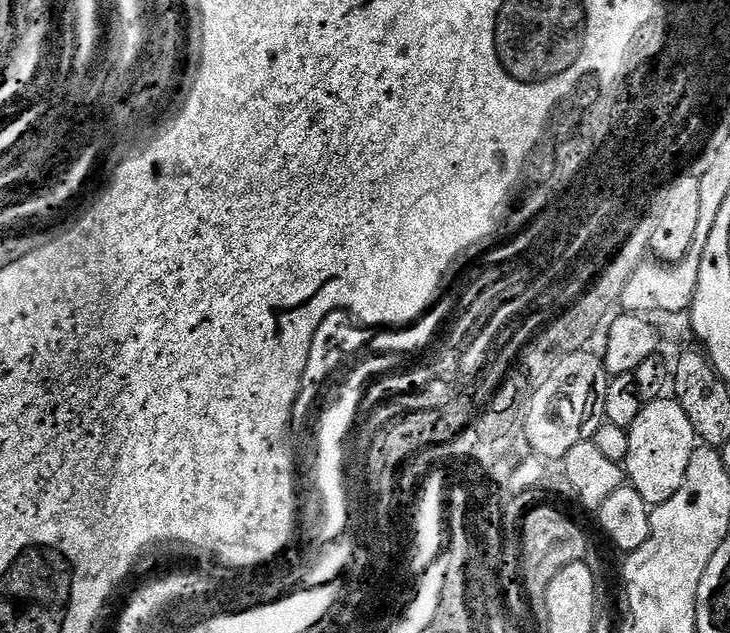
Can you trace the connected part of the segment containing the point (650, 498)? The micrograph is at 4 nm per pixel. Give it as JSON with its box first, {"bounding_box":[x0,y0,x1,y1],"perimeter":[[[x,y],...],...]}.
{"bounding_box":[623,398,698,506],"perimeter":[[[661,398],[645,403],[644,409],[627,428],[630,438],[630,454],[626,454],[623,469],[627,483],[650,506],[655,506],[674,498],[682,478],[686,478],[686,466],[690,466],[690,454],[698,446],[694,426],[686,418],[686,410],[674,398]]]}

